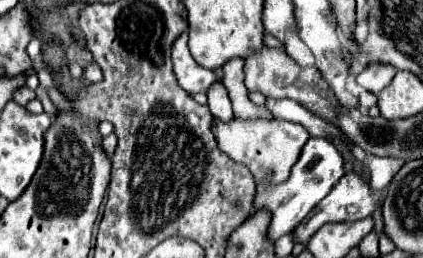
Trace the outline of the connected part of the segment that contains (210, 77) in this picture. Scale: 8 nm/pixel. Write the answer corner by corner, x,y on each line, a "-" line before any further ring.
186,31
174,41
172,47
172,65
174,65
174,73
178,73
178,85
184,87
190,95
206,91
214,81
216,75
214,71
206,71
204,67
200,67
190,51
188,51
188,35

